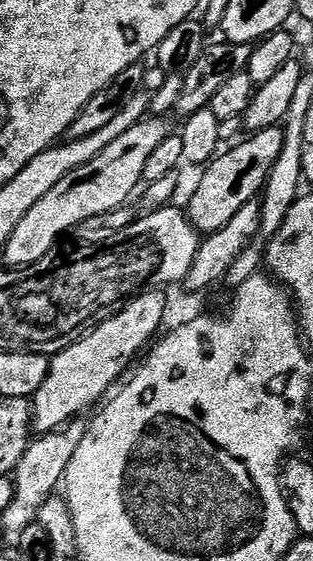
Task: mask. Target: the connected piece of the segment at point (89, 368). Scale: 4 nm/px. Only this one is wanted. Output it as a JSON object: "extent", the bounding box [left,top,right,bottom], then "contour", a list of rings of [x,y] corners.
{"extent":[31,288,169,435],"contour":[[[161,288],[146,289],[124,303],[115,316],[97,323],[78,342],[52,355],[47,380],[43,380],[43,388],[31,399],[33,429],[38,435],[60,430],[80,419],[84,410],[92,411],[122,381],[121,373],[134,365],[133,357],[158,337],[157,329],[164,324],[165,309],[169,306],[165,294]]]}

